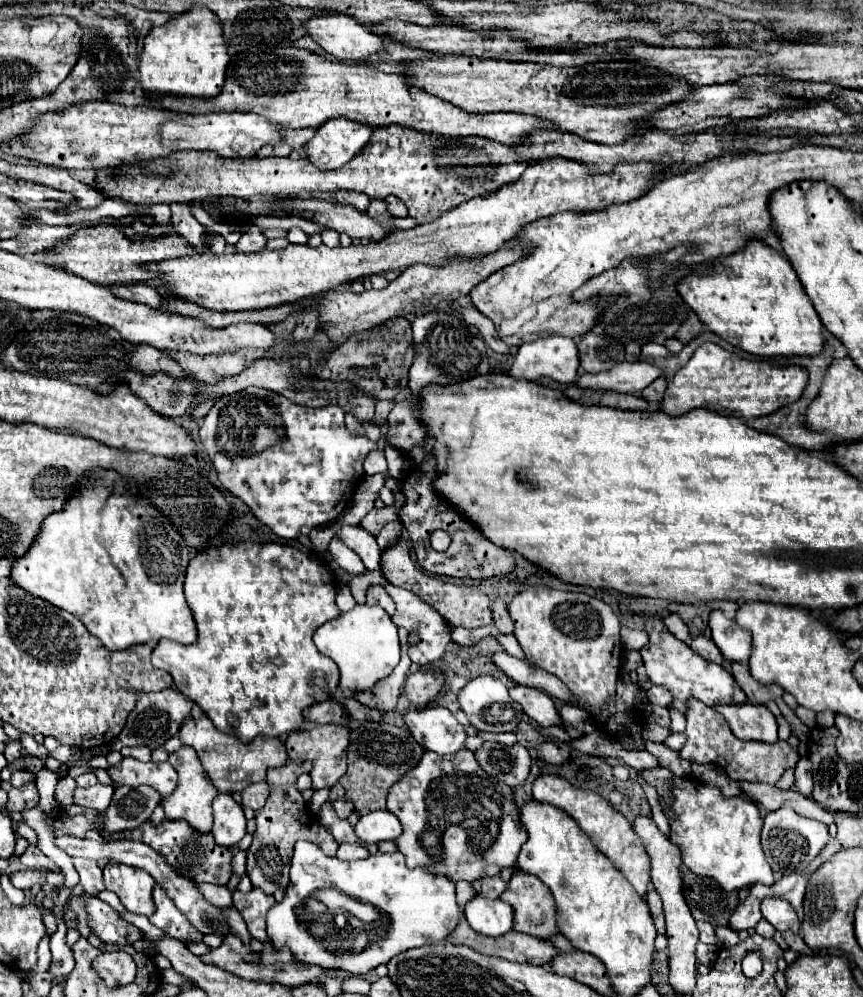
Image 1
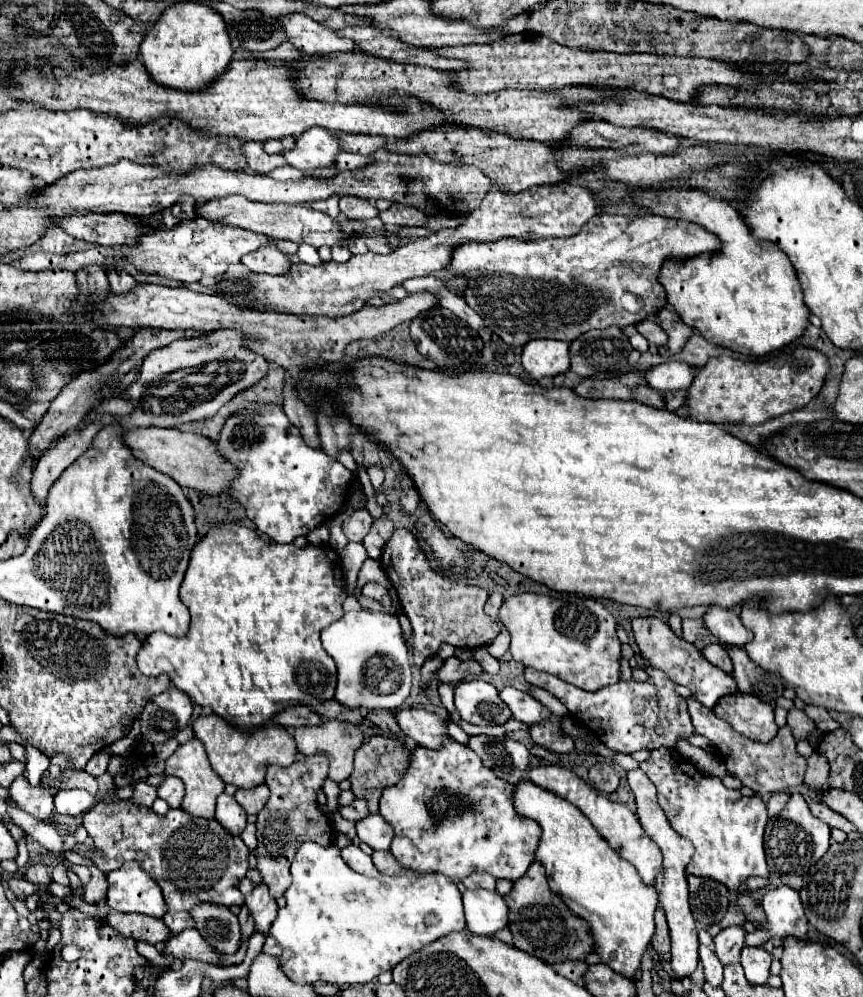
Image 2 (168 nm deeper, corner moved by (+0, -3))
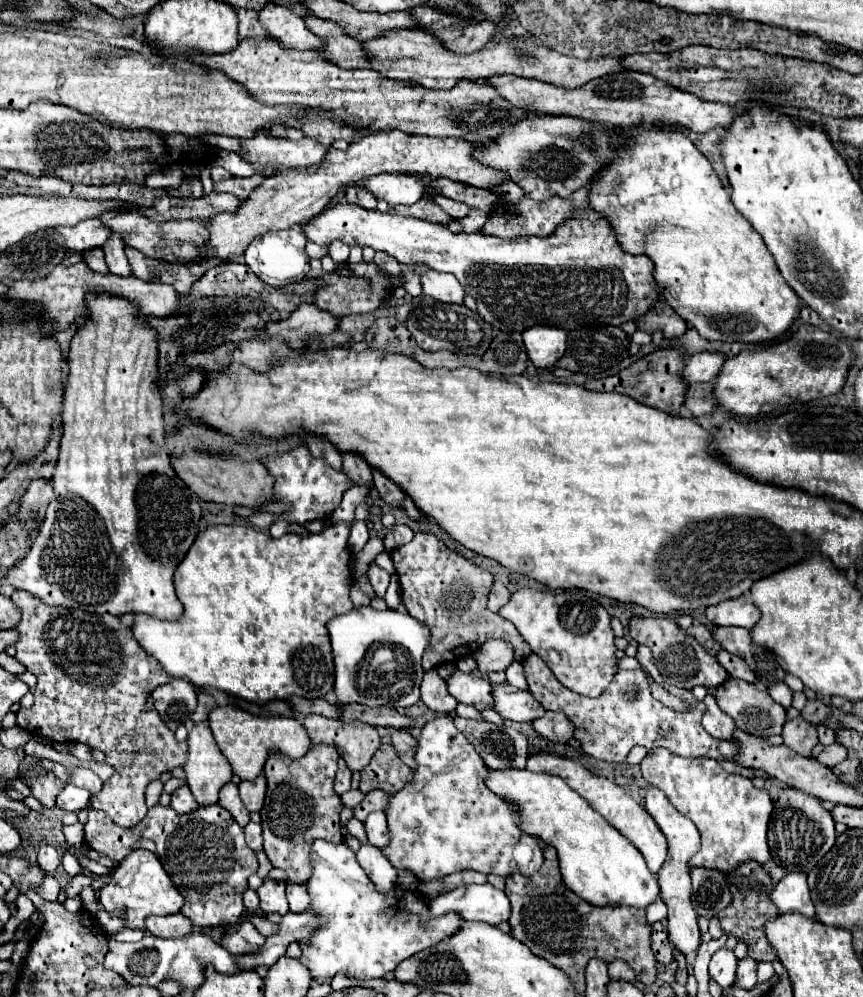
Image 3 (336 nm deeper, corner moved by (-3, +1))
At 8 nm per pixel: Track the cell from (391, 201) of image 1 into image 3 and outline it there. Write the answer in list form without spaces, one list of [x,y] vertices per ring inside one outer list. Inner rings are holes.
[[[416,201],[412,205],[394,205],[392,213],[404,215],[404,217],[426,219],[430,223],[440,223],[440,225],[448,225],[452,221],[452,217],[448,213],[444,213],[438,205],[434,205],[430,201]]]

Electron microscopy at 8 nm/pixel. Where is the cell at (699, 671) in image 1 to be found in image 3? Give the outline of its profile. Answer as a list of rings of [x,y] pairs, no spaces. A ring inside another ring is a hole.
[[[632,617],[630,621],[630,635],[636,643],[644,643],[652,649],[656,665],[664,679],[676,687],[692,689],[696,685],[706,687],[710,693],[714,693],[726,679],[728,673],[718,665],[718,661],[702,649],[692,637],[688,637],[674,621],[660,619],[660,617]]]

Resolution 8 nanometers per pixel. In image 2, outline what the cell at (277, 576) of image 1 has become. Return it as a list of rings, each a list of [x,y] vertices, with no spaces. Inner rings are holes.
[[[221,525],[221,527],[213,527],[209,529],[209,533],[199,539],[199,543],[193,547],[191,553],[191,561],[187,567],[187,573],[183,577],[181,583],[181,591],[179,591],[181,601],[187,605],[189,613],[191,613],[191,625],[187,635],[183,637],[171,637],[163,631],[155,631],[151,635],[147,635],[147,639],[143,641],[139,655],[137,655],[137,665],[139,671],[147,677],[157,677],[157,675],[167,675],[171,679],[171,683],[175,687],[179,687],[183,693],[187,693],[191,697],[193,703],[201,705],[201,707],[211,707],[219,717],[223,717],[227,723],[237,725],[241,729],[253,729],[259,727],[261,723],[269,721],[273,715],[277,715],[281,709],[287,709],[291,705],[309,705],[309,707],[317,707],[329,699],[333,699],[335,695],[335,663],[331,661],[331,657],[327,655],[327,651],[323,649],[321,641],[319,641],[319,633],[323,627],[331,625],[333,621],[343,617],[343,601],[347,597],[345,593],[345,583],[343,583],[343,569],[341,569],[341,559],[337,555],[337,551],[329,545],[307,545],[303,549],[295,547],[295,545],[279,545],[279,543],[265,543],[253,529],[243,527],[243,525]]]

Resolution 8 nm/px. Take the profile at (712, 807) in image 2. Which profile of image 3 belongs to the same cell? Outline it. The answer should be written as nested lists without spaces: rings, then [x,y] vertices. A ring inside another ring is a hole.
[[[652,749],[640,763],[642,775],[648,783],[662,789],[668,801],[698,827],[702,837],[700,851],[690,859],[692,867],[716,869],[728,873],[734,865],[756,861],[766,865],[770,849],[766,843],[766,829],[772,813],[772,801],[766,789],[756,789],[750,779],[726,773],[718,761],[706,757],[684,759],[668,749]]]

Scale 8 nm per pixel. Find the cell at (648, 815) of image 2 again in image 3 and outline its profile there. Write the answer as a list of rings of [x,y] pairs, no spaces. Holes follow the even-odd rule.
[[[648,785],[646,789],[646,797],[644,797],[644,805],[646,811],[652,815],[652,819],[656,821],[656,825],[660,827],[660,831],[664,833],[664,837],[668,839],[668,857],[662,865],[662,869],[658,871],[658,885],[660,885],[660,897],[668,907],[668,917],[666,917],[666,927],[668,927],[668,935],[672,945],[682,953],[682,955],[690,955],[696,953],[698,945],[700,945],[700,929],[698,929],[698,917],[696,911],[692,907],[692,895],[690,895],[690,857],[696,853],[696,849],[700,849],[700,835],[696,825],[680,815],[674,805],[666,799],[666,795],[656,789],[654,785]]]

